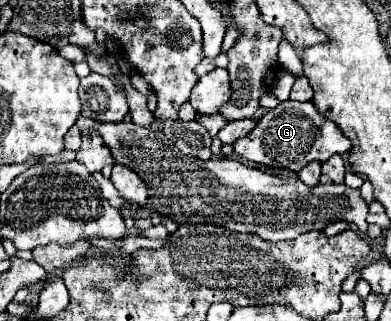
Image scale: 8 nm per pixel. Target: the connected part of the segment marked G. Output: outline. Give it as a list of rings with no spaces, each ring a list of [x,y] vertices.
[[[281,102],[277,108],[269,110],[253,132],[233,144],[233,152],[249,162],[259,162],[267,168],[285,168],[299,172],[299,168],[309,162],[325,162],[333,154],[347,154],[351,150],[351,140],[337,128],[335,122],[319,116],[313,102]]]

